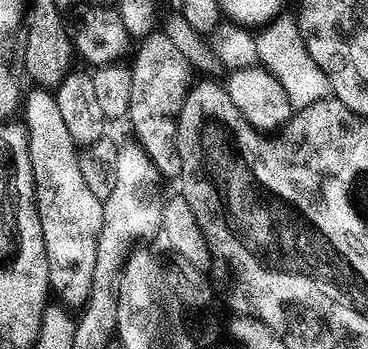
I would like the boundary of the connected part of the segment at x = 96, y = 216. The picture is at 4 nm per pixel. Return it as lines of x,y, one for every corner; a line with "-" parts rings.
33,90
24,95
24,126
30,136
28,153
34,174
34,202
38,205
40,229
44,233
50,290
62,307
81,309
86,306
92,293
96,245
104,221
103,200
88,189
80,173
80,151
64,126
57,98
49,90

